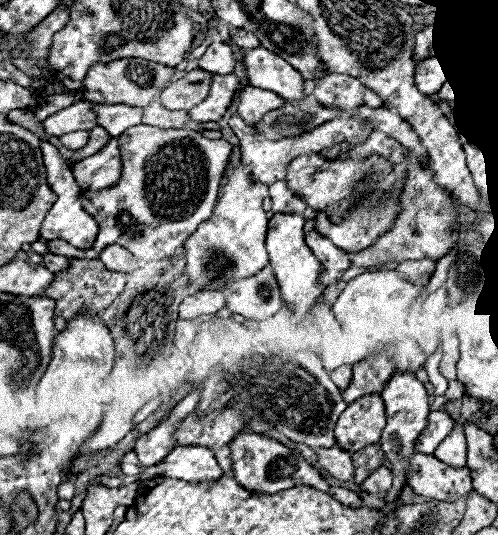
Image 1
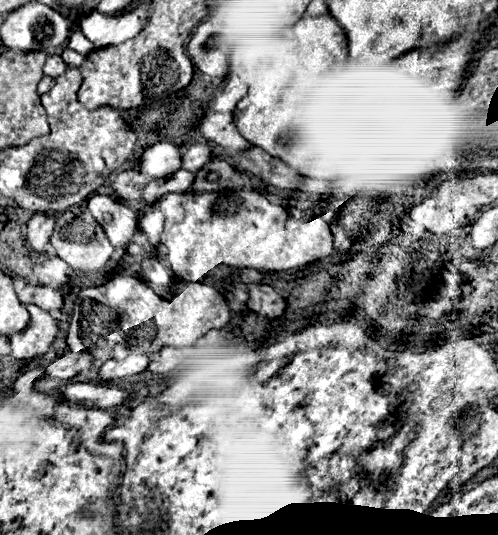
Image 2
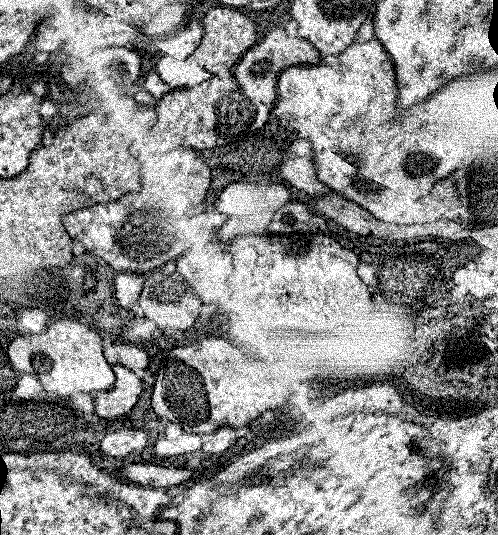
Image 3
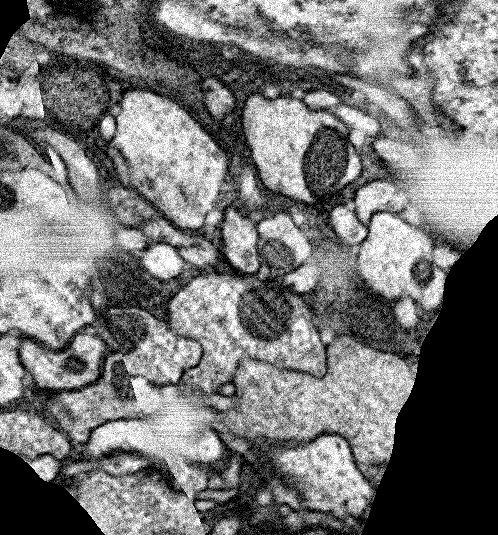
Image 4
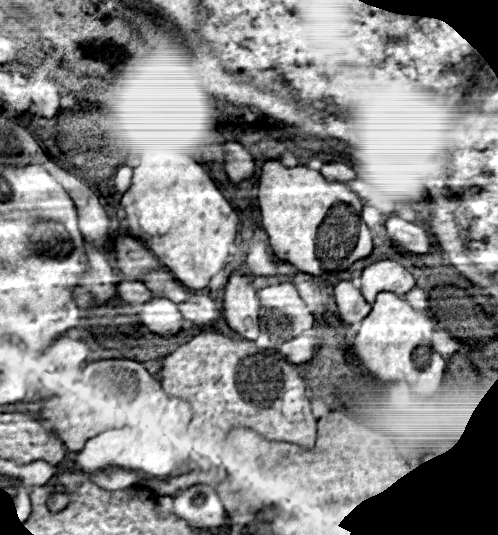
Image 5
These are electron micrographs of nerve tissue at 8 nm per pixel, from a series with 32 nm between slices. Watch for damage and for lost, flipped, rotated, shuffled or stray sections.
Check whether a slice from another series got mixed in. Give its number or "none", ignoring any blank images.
1

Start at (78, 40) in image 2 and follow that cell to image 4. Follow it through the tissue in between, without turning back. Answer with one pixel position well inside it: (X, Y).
(170, 392)

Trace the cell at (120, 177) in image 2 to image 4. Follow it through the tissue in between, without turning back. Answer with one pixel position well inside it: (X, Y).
(206, 252)

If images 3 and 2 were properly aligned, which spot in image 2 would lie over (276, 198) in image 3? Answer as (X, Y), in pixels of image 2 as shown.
(201, 155)

